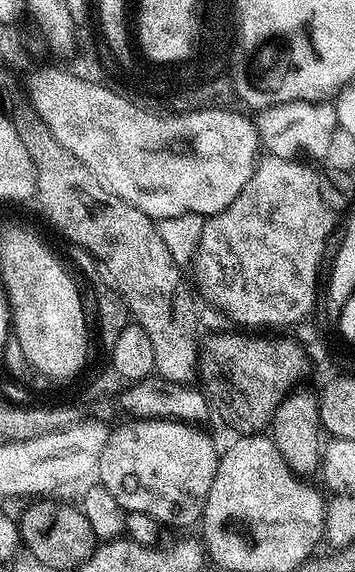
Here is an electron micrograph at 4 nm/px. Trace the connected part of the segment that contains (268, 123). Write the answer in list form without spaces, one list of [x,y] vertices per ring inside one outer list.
[[[315,100],[274,104],[263,109],[255,117],[254,123],[260,135],[263,151],[269,156],[287,160],[304,156],[324,156],[332,148],[332,139],[338,136],[335,107]]]

